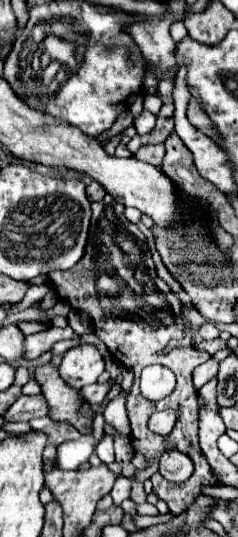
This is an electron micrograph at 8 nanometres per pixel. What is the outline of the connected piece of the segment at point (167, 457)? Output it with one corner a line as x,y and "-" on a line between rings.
179,450
165,452
159,458
159,474
173,484
181,484
193,474
193,462
187,454
183,454

